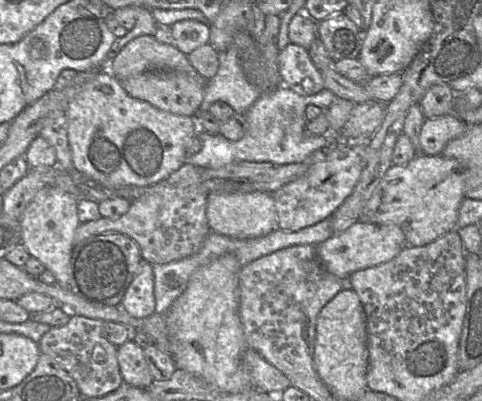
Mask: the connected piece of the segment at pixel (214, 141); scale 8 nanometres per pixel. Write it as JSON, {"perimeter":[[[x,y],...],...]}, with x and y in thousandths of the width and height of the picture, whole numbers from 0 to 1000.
{"perimeter":[[[591,212],[546,232],[504,287],[512,302],[512,319],[498,349],[479,352],[456,332],[438,334],[415,322],[407,339],[415,344],[419,369],[402,387],[388,389],[386,406],[427,419],[454,419],[496,401],[568,409],[637,401],[651,379],[687,364],[703,349],[703,342],[676,342],[639,329],[635,269],[641,262],[656,262],[668,274],[678,274],[697,247],[699,239],[674,217],[664,229],[641,239],[622,237]]]}

